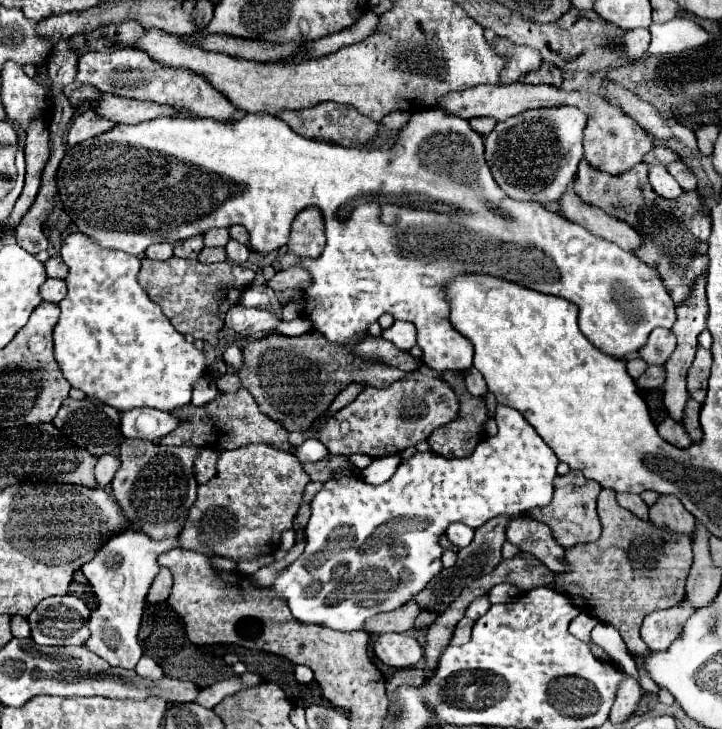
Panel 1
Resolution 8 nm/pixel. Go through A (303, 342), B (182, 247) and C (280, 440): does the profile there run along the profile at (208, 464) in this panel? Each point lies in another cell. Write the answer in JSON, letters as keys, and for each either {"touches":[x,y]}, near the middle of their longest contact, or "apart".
{"A":"apart","B":"apart","C":{"touches":[210,448]}}

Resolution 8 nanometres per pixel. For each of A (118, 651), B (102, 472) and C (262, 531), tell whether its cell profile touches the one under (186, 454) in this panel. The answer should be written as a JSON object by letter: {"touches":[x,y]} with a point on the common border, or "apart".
{"A":{"touches":[150,536]},"B":{"touches":[116,470]},"C":{"touches":[188,512]}}

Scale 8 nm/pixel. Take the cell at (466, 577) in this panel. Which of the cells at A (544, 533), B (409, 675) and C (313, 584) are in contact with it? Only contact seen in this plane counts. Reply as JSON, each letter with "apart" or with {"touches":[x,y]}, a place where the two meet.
{"A":{"touches":[505,528]},"B":"apart","C":{"touches":[427,583]}}

